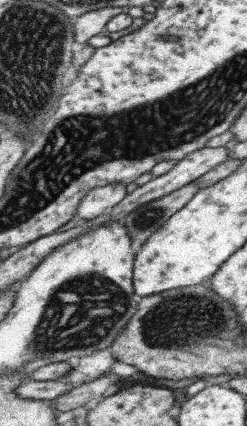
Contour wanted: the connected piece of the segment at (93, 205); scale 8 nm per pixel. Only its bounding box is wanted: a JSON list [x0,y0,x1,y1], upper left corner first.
[78,182,127,220]

